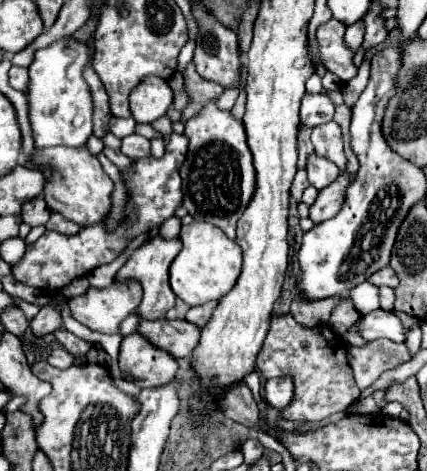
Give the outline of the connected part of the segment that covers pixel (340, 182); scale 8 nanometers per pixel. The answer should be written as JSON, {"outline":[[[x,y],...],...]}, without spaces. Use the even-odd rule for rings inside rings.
{"outline":[[[342,172],[334,184],[330,184],[328,188],[324,188],[318,194],[318,200],[310,206],[310,218],[314,220],[314,224],[324,222],[324,220],[332,218],[334,214],[338,214],[338,210],[342,208],[342,202],[344,202],[346,186],[350,182],[352,182],[352,176]]]}

